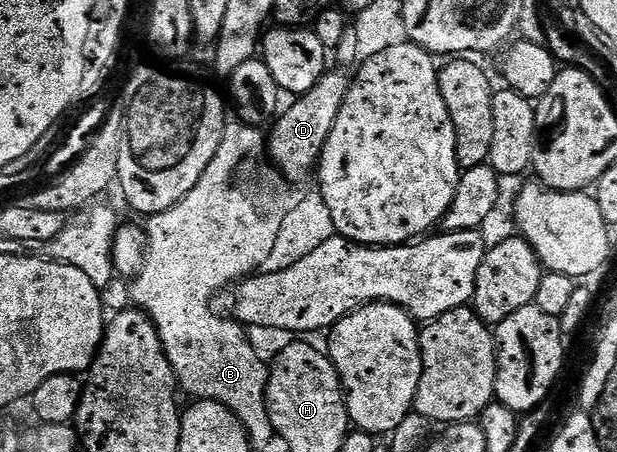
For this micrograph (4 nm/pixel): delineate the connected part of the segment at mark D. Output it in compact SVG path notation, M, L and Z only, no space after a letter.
M326 70L314 87L307 89L305 95L294 98L293 104L289 108L286 106L276 116L272 124L273 132L268 132L267 135L267 155L269 151L270 157L273 158L272 166L286 179L302 181L301 179L307 178L308 175L310 178L311 172L318 166L323 149L327 145L327 137L335 125L335 117L339 117L339 109L349 92L350 82L350 76L344 70Z

